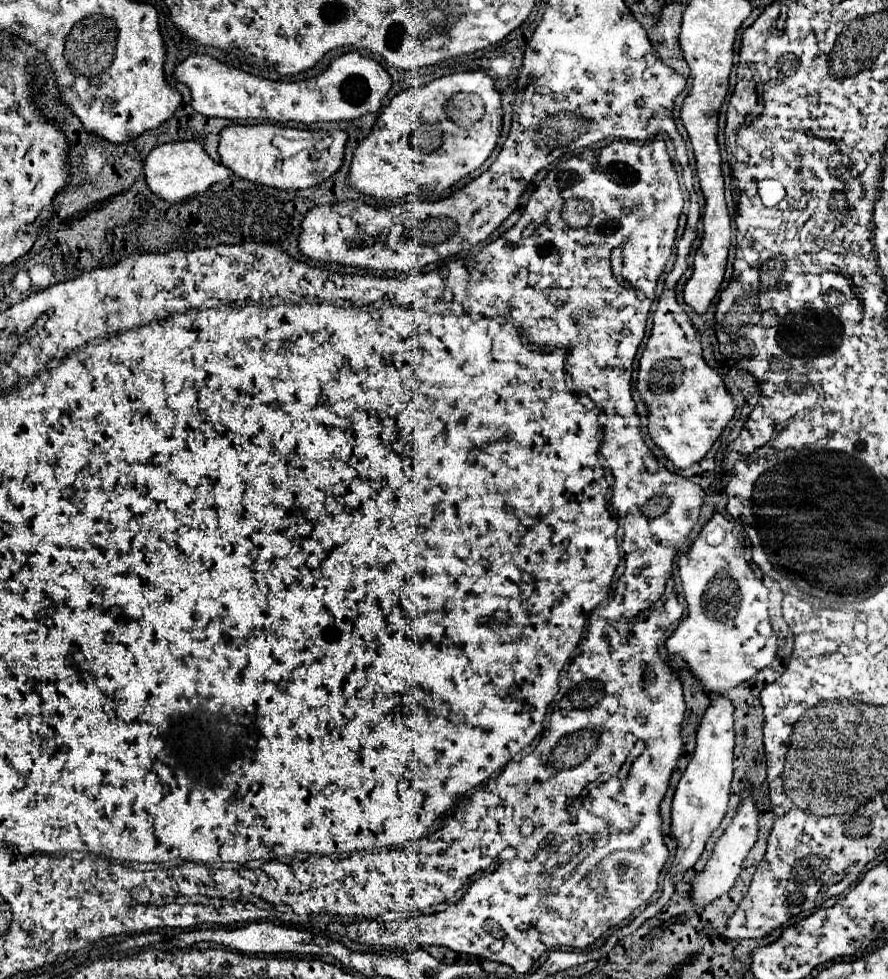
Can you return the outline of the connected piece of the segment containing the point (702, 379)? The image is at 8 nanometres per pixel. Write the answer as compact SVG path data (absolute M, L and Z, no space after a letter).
M696 201L690 203L688 211L690 227L686 227L686 231L690 233L684 233L677 244L673 266L676 269L670 271L664 281L664 291L654 313L652 333L646 349L642 351L638 371L638 391L650 407L648 433L652 441L666 453L666 457L680 469L698 463L712 449L714 441L722 435L736 411L736 401L728 393L722 377L704 361L698 337L688 335L686 329L680 325L682 317L686 315L676 301L676 283L686 273L690 247L696 239L696 223L700 219L700 209Z

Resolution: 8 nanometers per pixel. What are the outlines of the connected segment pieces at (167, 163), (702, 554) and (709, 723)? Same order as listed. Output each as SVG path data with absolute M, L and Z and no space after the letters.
M172 141L172 143L158 145L150 151L144 163L144 175L154 195L170 203L180 203L206 191L210 185L224 181L230 175L230 169L214 161L208 153L204 153L200 141Z
M714 513L688 551L678 559L678 571L688 603L688 617L682 619L678 629L666 641L668 651L680 655L688 663L690 671L702 681L708 693L726 693L768 667L776 657L778 639L768 621L768 589L750 567L750 547L744 527L736 519Z
M718 695L702 717L702 723L698 727L696 751L694 751L686 771L682 773L682 779L676 787L674 803L672 803L672 835L676 835L678 851L676 851L672 865L668 867L660 898L638 915L642 916L642 923L660 912L670 900L676 886L672 877L682 879L682 875L690 867L694 867L694 863L700 859L704 845L710 839L712 831L720 825L720 821L726 815L728 791L730 791L730 781L732 781L732 749L734 749L732 713L734 713L732 701L726 695Z

